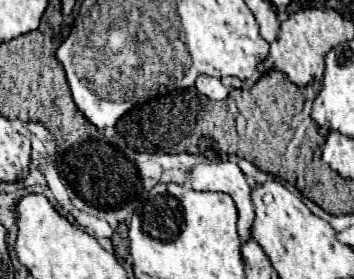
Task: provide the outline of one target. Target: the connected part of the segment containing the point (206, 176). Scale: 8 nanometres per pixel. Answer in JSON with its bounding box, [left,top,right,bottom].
[191,161,255,241]

